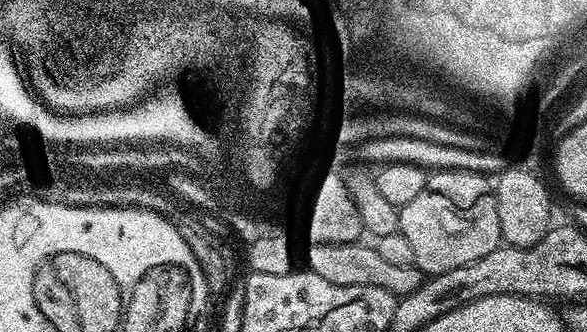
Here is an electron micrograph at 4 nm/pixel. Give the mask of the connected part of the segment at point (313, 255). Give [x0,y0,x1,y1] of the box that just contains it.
[306,242,425,298]

